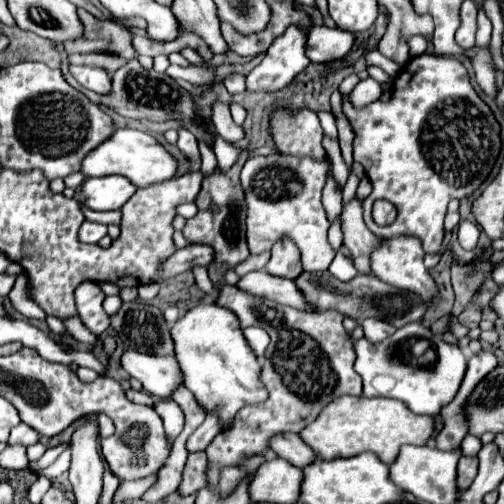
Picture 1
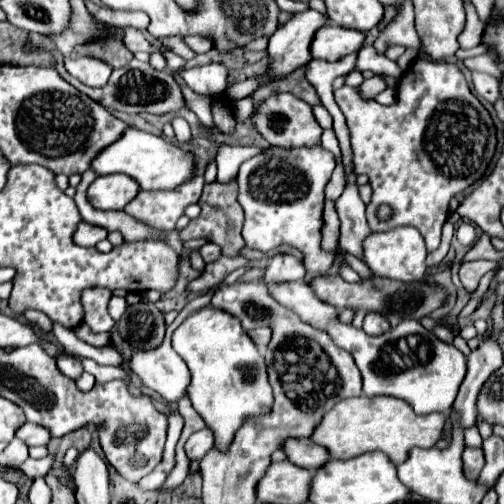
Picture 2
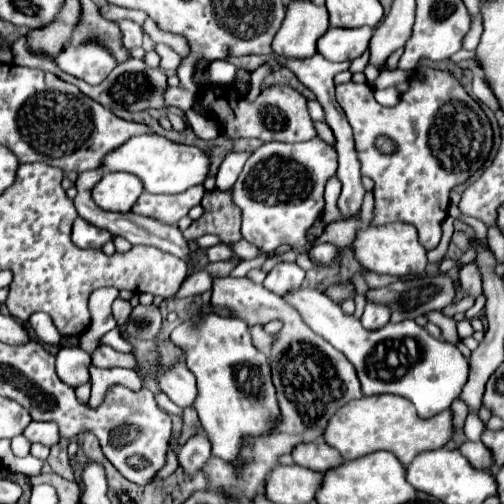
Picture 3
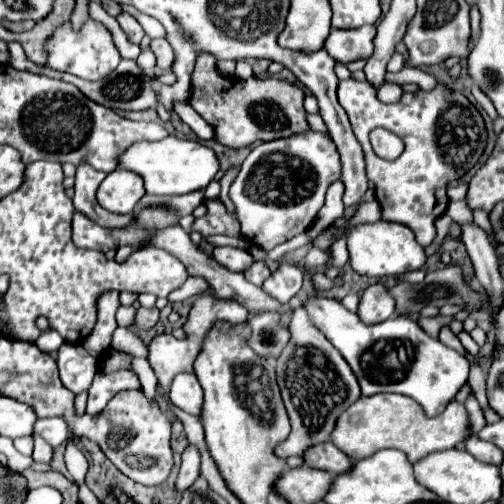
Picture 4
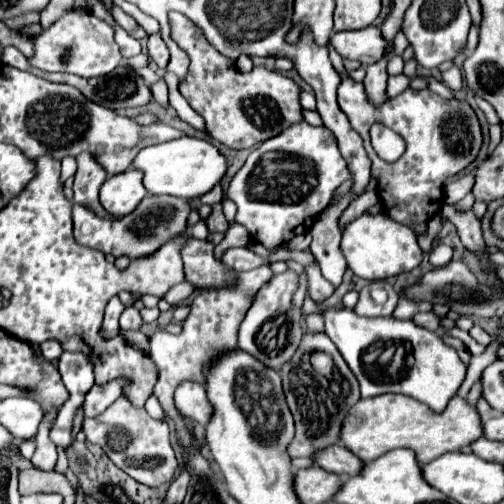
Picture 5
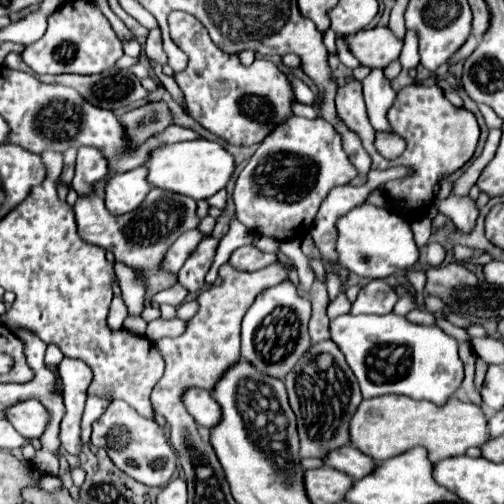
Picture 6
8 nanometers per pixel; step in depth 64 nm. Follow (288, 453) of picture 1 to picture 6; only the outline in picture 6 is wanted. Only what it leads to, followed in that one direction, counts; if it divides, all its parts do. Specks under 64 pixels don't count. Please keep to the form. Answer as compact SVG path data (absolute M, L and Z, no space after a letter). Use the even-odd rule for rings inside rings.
M346 444L336 448L334 452L328 452L326 458L322 458L326 466L336 468L348 476L352 476L354 480L364 478L368 472L372 472L372 468L376 466L376 460L372 460L370 456L364 456L362 452L358 452L354 446Z

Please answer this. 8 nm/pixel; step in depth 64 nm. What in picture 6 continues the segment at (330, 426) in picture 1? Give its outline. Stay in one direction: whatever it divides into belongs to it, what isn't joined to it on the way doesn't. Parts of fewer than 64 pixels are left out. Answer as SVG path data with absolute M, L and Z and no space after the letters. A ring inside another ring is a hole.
M384 394L362 400L350 420L350 444L378 462L414 446L426 448L428 458L438 462L448 456L460 456L470 446L480 446L488 438L490 436L482 408L472 402L462 402L454 396L450 396L444 406L434 406L432 402L412 400L408 396Z

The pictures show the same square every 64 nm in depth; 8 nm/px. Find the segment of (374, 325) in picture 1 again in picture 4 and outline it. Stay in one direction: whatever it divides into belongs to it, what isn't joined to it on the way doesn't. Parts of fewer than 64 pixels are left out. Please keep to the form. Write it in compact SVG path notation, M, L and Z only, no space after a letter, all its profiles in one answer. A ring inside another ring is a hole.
M372 284L364 290L360 300L358 316L364 324L380 324L394 314L394 298L388 294L384 284Z

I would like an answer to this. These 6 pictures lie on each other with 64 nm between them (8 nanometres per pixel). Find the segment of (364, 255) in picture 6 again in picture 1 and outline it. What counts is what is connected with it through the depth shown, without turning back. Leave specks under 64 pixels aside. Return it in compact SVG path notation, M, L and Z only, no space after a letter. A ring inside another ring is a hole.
M396 236L396 238L388 238L382 240L380 248L376 248L372 252L372 272L386 284L396 286L400 290L412 292L416 294L422 302L432 304L438 298L438 286L434 282L434 278L430 276L430 272L424 268L422 264L424 258L424 250L420 246L420 240L414 236Z

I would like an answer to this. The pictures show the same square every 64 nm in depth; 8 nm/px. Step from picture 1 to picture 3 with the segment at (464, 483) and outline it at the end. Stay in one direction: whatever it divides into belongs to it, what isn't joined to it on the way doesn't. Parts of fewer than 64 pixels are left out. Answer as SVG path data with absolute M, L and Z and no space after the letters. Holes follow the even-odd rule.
M464 442L464 444L460 446L460 452L464 452L464 456L468 458L468 462L470 462L476 470L486 470L488 466L492 466L490 450L488 450L482 442Z

